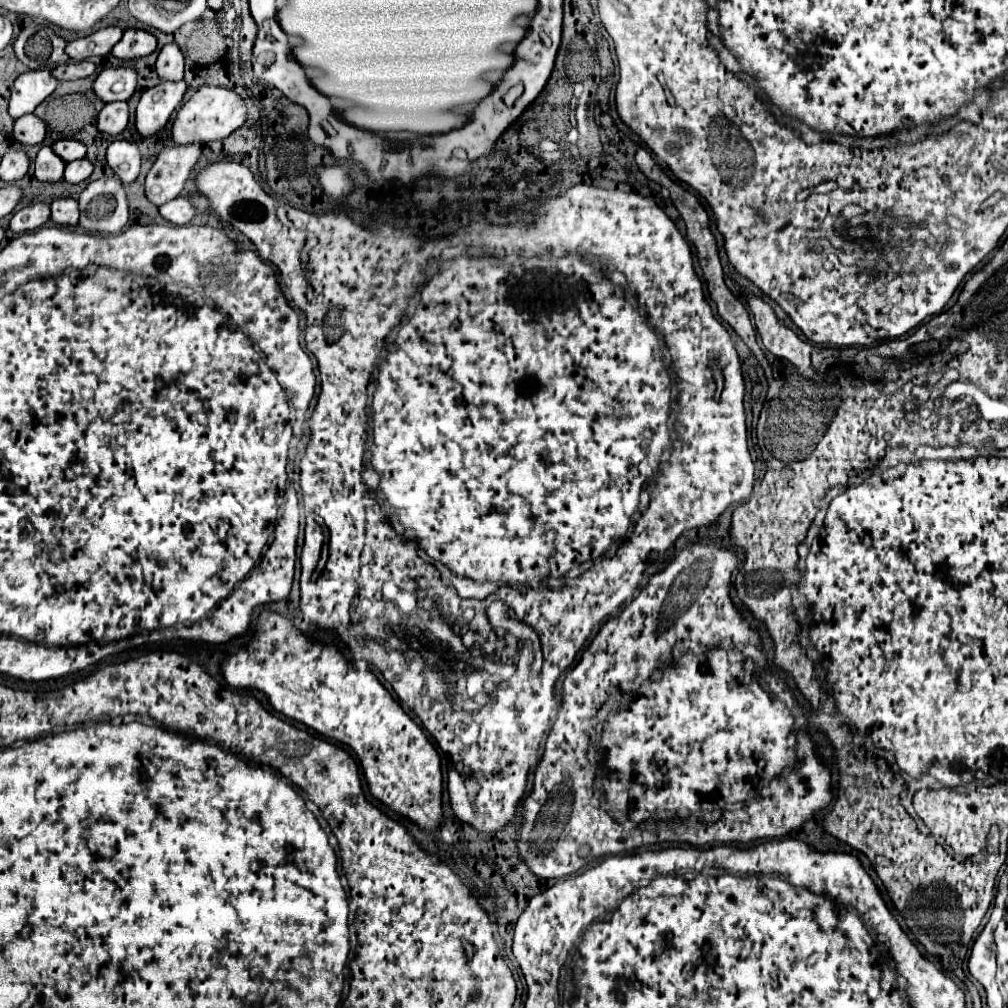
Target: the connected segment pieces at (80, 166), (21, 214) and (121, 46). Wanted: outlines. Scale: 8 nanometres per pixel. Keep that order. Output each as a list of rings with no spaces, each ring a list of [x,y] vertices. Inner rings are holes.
[[[81,158],[81,160],[73,160],[65,166],[65,180],[71,182],[71,184],[77,184],[77,182],[83,182],[91,176],[93,172],[93,164],[87,160],[87,158]]]
[[[39,202],[39,204],[31,204],[31,206],[25,206],[19,212],[15,212],[9,228],[11,228],[11,232],[21,234],[21,232],[37,230],[43,224],[47,224],[49,220],[51,220],[51,206],[45,202]]]
[[[129,28],[125,30],[119,44],[111,50],[111,54],[117,58],[137,58],[151,54],[155,48],[157,48],[157,38],[151,32]]]

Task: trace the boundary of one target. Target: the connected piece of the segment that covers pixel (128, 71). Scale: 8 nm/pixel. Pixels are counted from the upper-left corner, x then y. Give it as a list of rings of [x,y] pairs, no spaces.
[[[133,66],[103,68],[93,84],[95,94],[103,102],[129,100],[137,88],[137,70]]]

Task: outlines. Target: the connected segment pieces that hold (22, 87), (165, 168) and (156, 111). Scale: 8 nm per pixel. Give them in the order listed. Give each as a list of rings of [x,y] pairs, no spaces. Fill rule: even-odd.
[[[29,70],[15,80],[9,114],[17,120],[23,114],[33,112],[53,90],[57,88],[57,80],[53,78],[51,70]]]
[[[201,144],[163,148],[145,178],[147,198],[161,206],[179,196],[203,154]]]
[[[185,80],[181,82],[161,82],[153,88],[147,88],[135,110],[135,126],[141,136],[153,136],[159,132],[181,104],[187,90]]]

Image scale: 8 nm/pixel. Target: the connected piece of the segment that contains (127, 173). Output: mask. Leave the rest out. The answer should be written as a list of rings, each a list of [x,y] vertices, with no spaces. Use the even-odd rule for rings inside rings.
[[[131,140],[111,142],[107,148],[107,164],[125,184],[133,182],[139,176],[139,166],[141,166],[141,154],[137,144]]]

